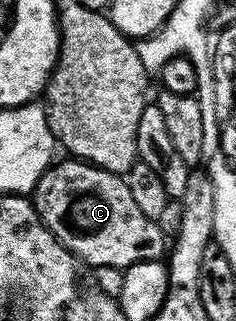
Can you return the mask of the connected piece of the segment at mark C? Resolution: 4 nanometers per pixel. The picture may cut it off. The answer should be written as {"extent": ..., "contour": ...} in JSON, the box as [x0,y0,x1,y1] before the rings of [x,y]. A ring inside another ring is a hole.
{"extent":[36,160,168,268],"contour":[[[81,160],[66,161],[70,162],[55,161],[36,187],[36,209],[66,249],[91,268],[157,262],[167,253],[168,235],[155,219],[140,212],[123,175]]]}

